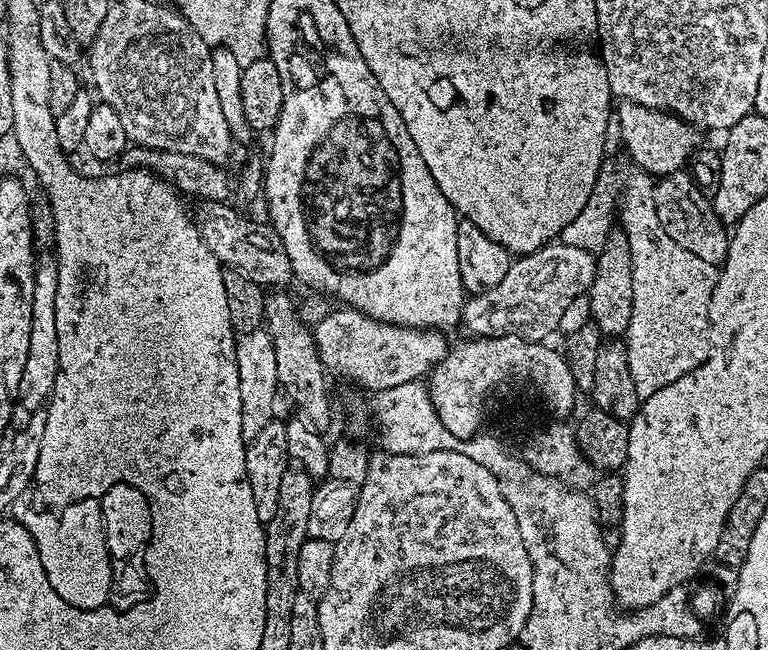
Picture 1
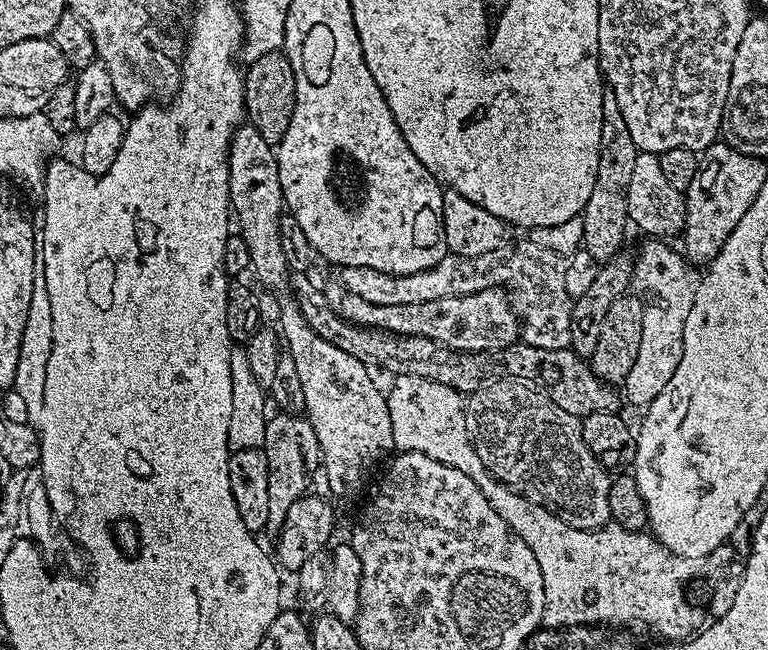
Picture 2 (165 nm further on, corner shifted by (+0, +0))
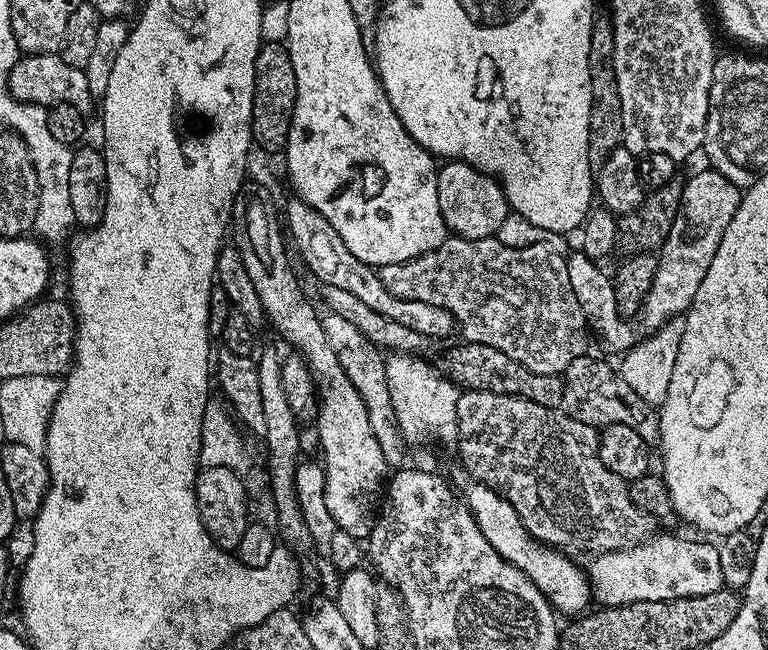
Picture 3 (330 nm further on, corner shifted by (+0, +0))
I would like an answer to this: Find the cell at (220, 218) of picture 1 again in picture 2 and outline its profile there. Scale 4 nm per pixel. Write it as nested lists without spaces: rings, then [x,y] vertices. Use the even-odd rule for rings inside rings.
[[[295,273],[290,280],[290,288],[307,324],[320,338],[337,346],[346,354],[356,358],[369,368],[384,368],[392,376],[422,377],[418,370],[428,370],[430,364],[424,366],[424,362],[418,362],[416,358],[410,358],[410,352],[406,354],[402,348],[402,342],[408,342],[408,336],[397,336],[395,333],[386,333],[376,328],[362,327],[360,324],[351,324],[341,316],[335,315],[332,308],[326,302],[323,289],[316,288],[308,278],[307,273]]]

